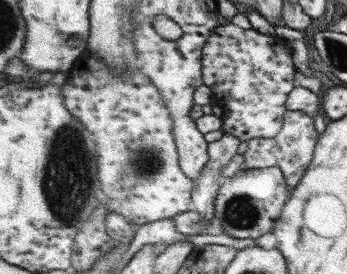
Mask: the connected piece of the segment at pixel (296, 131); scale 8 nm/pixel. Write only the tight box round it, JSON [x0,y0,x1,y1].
[243,110,319,190]

